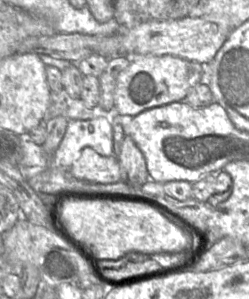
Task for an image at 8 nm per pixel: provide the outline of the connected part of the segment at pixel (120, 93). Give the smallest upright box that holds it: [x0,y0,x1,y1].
[114,55,205,116]

